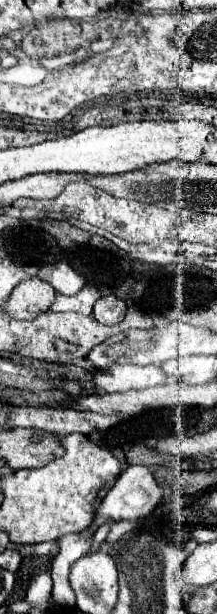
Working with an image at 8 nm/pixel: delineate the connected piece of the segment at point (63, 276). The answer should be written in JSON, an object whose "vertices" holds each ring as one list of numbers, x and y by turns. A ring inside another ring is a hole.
{"vertices":[[66,263,44,265,38,269,38,277,50,283,58,293,64,293,64,295,76,295,86,285,86,281]]}

